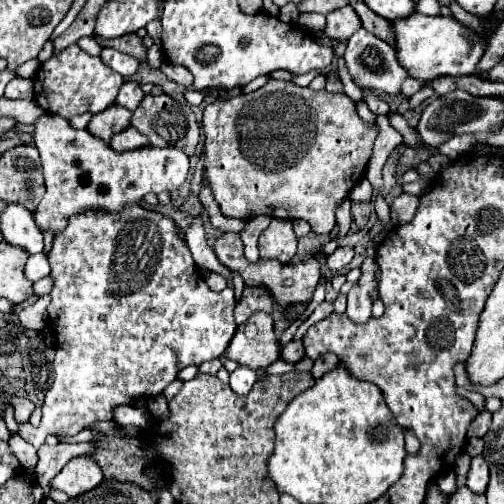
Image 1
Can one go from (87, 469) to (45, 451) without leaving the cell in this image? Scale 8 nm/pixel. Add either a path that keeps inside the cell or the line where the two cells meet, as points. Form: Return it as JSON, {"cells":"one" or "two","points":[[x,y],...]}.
{"cells":"two","points":[[52,488],[50,487],[50,481],[62,471],[70,459],[80,455],[87,456]]}

